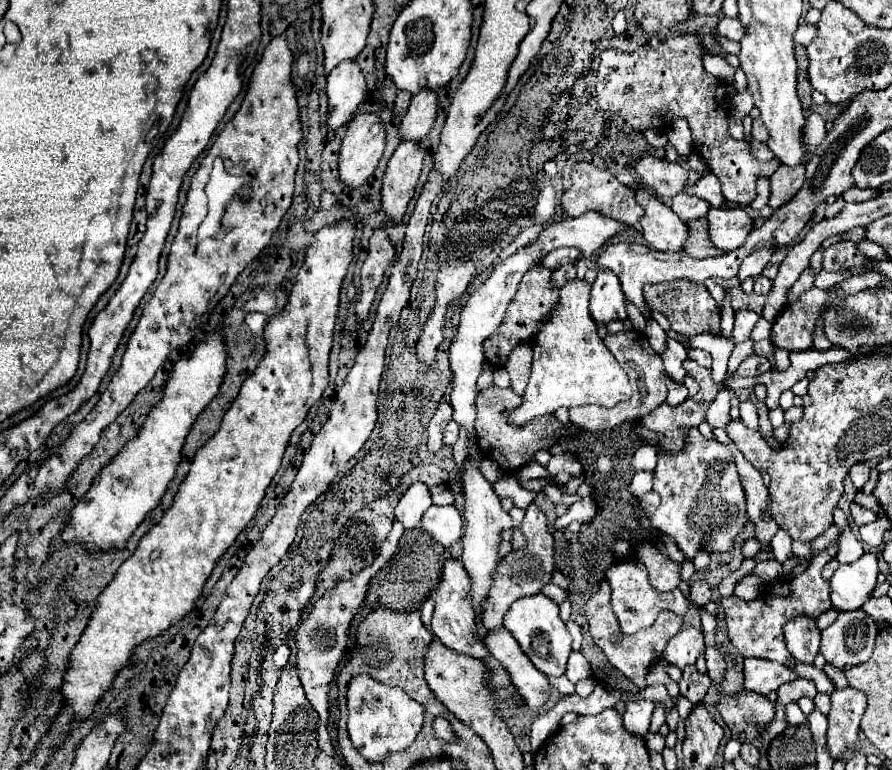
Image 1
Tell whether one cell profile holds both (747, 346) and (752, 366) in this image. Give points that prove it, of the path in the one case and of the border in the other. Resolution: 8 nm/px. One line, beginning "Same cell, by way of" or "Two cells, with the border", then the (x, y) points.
Two cells, with the border (736, 375), (738, 368), (742, 364), (742, 361), (744, 361), (744, 359), (748, 359), (750, 355), (755, 354)

